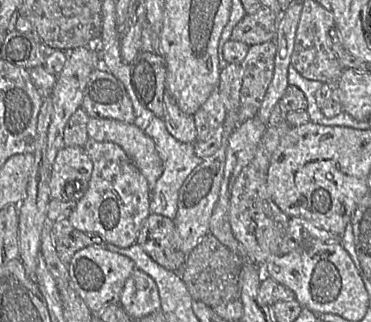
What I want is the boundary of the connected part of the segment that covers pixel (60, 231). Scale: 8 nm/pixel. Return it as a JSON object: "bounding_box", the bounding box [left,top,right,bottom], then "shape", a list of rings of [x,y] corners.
{"bounding_box":[50,219,121,265],"shape":[[[59,219],[50,223],[52,240],[60,259],[68,265],[74,254],[87,246],[110,245],[115,248],[121,248],[114,244],[106,242],[98,234],[83,232],[72,226],[68,219]]]}

